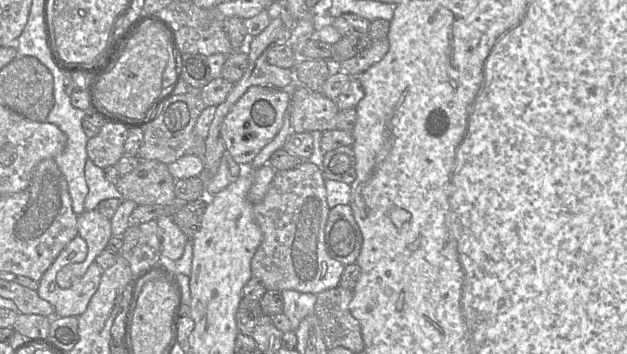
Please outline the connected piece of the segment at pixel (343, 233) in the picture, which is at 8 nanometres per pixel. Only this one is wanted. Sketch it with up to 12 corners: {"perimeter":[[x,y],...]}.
{"perimeter":[[349,204],[330,209],[329,254],[357,262],[362,234]]}

